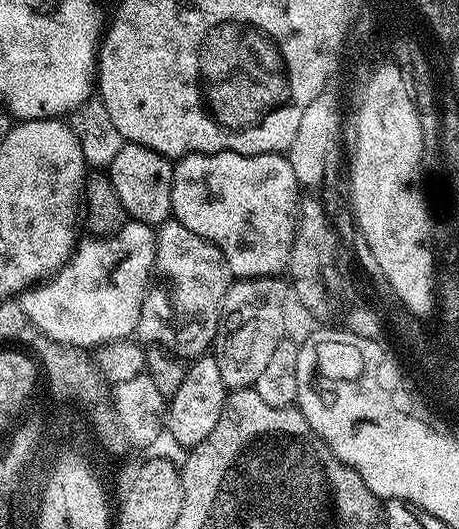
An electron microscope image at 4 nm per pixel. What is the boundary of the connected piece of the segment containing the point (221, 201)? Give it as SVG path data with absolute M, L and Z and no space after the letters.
M189 153L185 157L178 158L173 165L171 217L176 221L180 221L185 227L189 227L189 231L193 231L193 235L201 235L201 239L205 239L217 246L225 255L229 271L232 278L235 279L245 277L274 277L282 274L290 266L300 200L301 186L299 180L297 179L297 175L293 175L293 167L282 153L258 153L257 155L245 155L244 153Z

